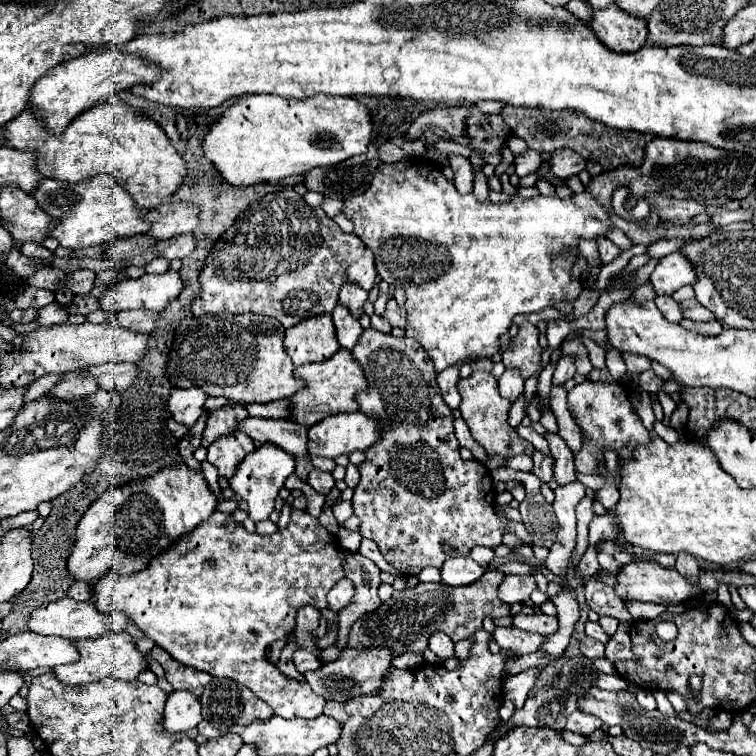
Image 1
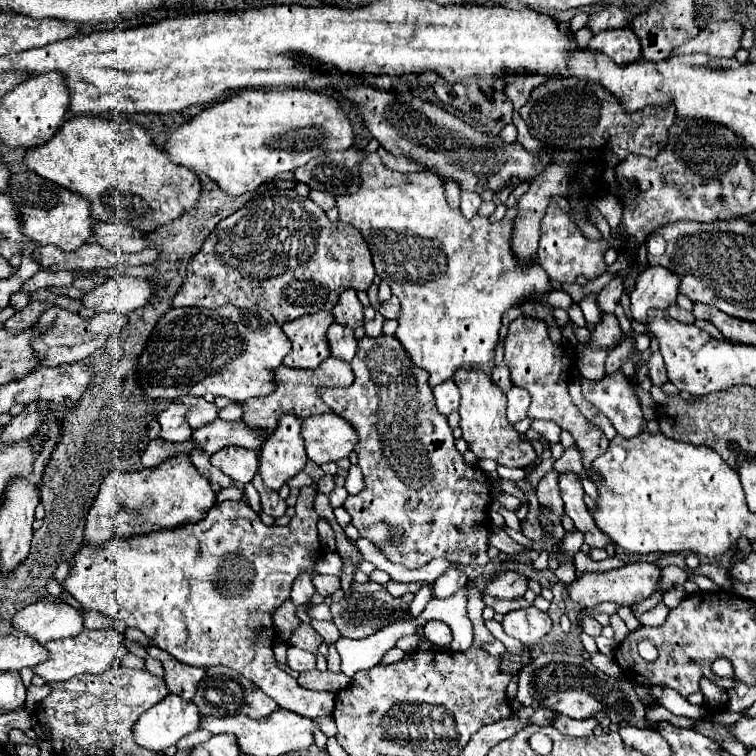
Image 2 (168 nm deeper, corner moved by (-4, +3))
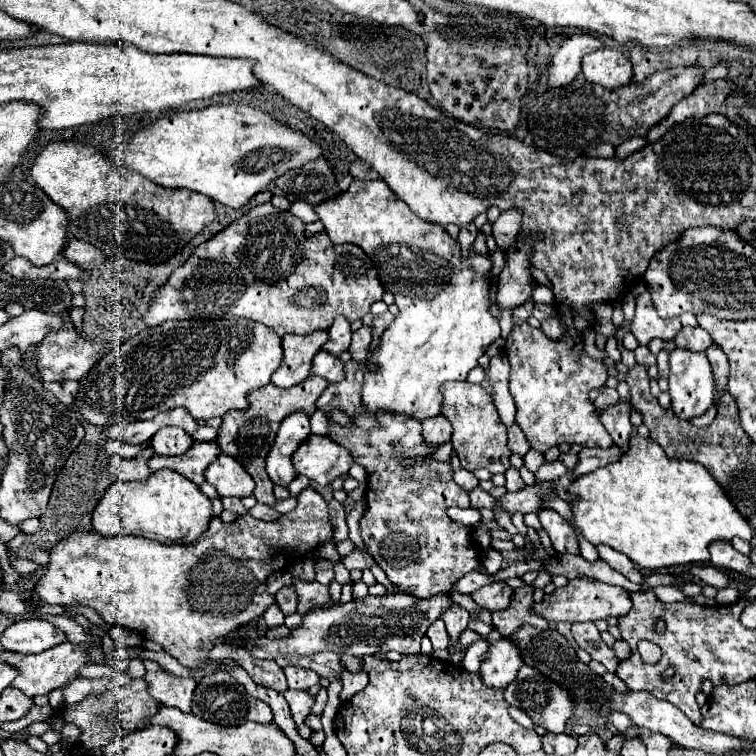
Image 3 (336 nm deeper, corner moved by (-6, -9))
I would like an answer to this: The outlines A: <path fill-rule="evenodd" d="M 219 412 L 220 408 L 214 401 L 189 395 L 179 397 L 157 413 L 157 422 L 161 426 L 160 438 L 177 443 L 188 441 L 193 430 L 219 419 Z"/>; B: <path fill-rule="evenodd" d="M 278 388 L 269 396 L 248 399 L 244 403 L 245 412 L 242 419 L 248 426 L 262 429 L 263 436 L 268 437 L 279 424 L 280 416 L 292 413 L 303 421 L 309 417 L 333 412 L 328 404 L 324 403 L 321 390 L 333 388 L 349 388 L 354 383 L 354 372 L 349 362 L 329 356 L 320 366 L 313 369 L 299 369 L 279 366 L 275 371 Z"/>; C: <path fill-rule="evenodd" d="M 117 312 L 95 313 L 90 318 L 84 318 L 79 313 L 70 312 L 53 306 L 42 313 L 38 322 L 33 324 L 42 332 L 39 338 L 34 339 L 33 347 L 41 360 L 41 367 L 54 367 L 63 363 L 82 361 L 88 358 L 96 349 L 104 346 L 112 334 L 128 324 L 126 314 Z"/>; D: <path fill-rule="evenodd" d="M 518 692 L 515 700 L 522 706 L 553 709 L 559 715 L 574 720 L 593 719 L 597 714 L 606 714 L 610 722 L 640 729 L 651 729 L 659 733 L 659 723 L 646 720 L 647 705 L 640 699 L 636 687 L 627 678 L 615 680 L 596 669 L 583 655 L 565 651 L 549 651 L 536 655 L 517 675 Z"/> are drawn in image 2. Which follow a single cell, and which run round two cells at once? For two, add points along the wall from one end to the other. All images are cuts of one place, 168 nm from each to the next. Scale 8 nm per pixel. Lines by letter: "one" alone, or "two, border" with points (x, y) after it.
A: two, border (178, 400), (181, 400), (187, 406), (186, 421), (193, 429)
B: one
C: one
D: one

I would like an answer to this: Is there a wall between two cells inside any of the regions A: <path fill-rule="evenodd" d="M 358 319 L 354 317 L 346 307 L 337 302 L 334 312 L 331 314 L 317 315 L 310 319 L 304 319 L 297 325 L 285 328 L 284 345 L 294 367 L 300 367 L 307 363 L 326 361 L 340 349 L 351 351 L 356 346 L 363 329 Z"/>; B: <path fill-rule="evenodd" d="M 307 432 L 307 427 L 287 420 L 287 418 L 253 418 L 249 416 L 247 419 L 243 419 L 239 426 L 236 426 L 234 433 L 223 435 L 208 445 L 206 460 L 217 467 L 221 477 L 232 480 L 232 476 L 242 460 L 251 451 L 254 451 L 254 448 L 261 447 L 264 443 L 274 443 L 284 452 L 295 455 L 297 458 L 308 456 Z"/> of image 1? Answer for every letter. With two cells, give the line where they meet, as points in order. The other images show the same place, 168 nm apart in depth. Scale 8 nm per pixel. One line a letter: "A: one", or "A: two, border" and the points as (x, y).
A: two, border (331, 313), (335, 340), (341, 348)
B: two, border (235, 432), (242, 431), (255, 447)

